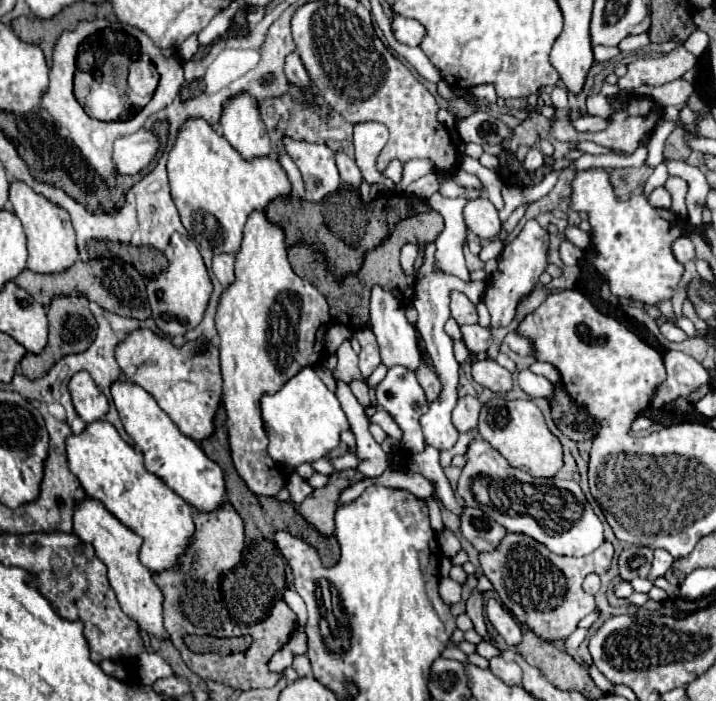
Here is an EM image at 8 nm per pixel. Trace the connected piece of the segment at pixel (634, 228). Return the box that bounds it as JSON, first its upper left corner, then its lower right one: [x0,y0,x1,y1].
[571,168,683,308]

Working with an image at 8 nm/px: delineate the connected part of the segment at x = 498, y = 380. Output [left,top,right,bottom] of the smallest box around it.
[471,358,513,392]

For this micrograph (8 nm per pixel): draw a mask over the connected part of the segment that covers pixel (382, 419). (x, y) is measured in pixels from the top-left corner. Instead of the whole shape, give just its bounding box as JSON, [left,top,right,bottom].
[371,410,403,440]

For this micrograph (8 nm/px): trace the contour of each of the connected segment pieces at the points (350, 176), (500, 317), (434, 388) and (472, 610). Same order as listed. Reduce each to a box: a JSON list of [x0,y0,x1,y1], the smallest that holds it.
[[335,150,363,188],[483,220,549,326],[415,336,443,402],[467,590,491,640]]

